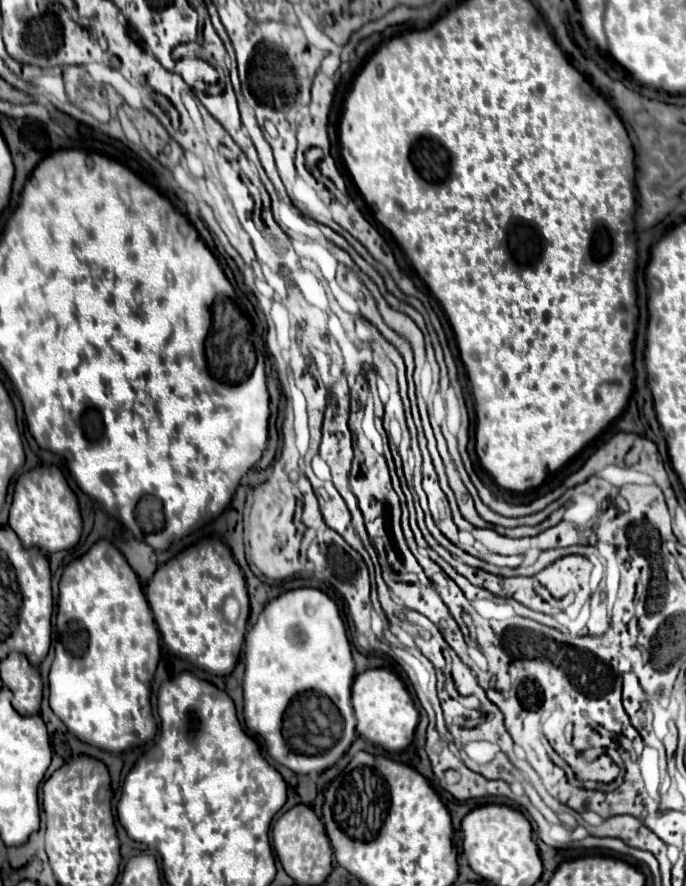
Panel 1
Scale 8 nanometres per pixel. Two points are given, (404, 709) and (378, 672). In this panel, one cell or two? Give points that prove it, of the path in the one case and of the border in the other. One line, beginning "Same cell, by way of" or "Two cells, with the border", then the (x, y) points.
Same cell, by way of (392, 703)

